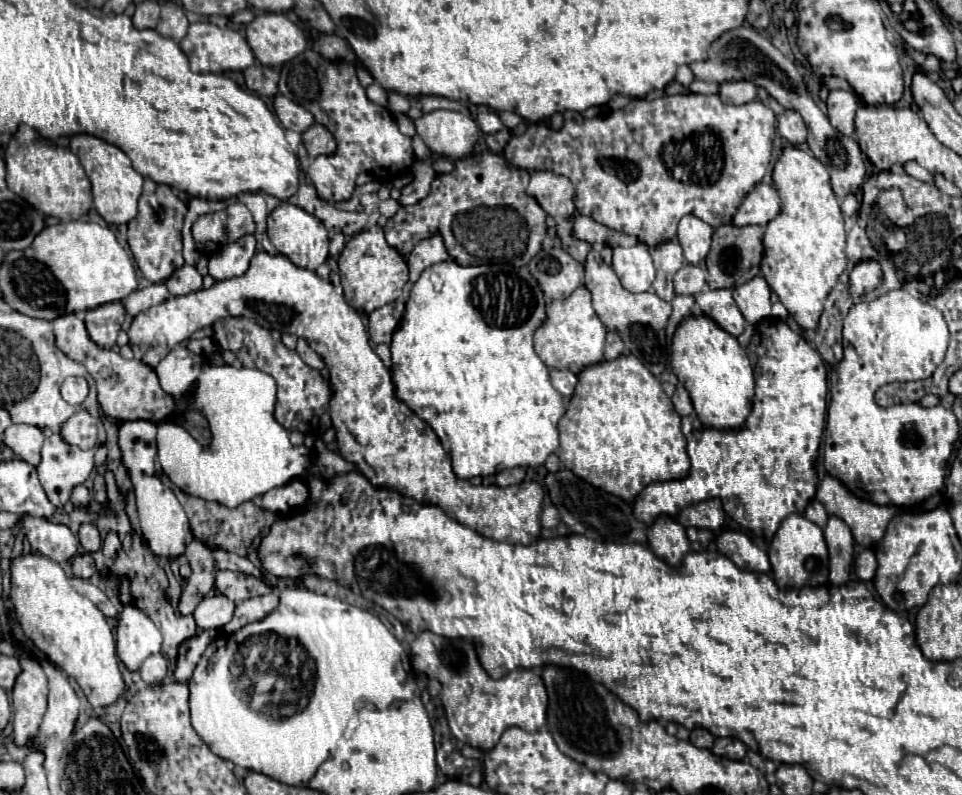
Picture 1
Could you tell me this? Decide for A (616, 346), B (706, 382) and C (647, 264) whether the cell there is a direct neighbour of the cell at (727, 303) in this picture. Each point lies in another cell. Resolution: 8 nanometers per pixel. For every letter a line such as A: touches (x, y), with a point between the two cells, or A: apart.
A: apart
B: touches (716, 325)
C: apart

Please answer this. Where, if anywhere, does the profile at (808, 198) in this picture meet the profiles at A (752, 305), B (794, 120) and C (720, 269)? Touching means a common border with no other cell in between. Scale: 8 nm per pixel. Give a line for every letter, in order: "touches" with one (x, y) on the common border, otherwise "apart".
A: touches (767, 285)
B: touches (795, 145)
C: touches (763, 252)

